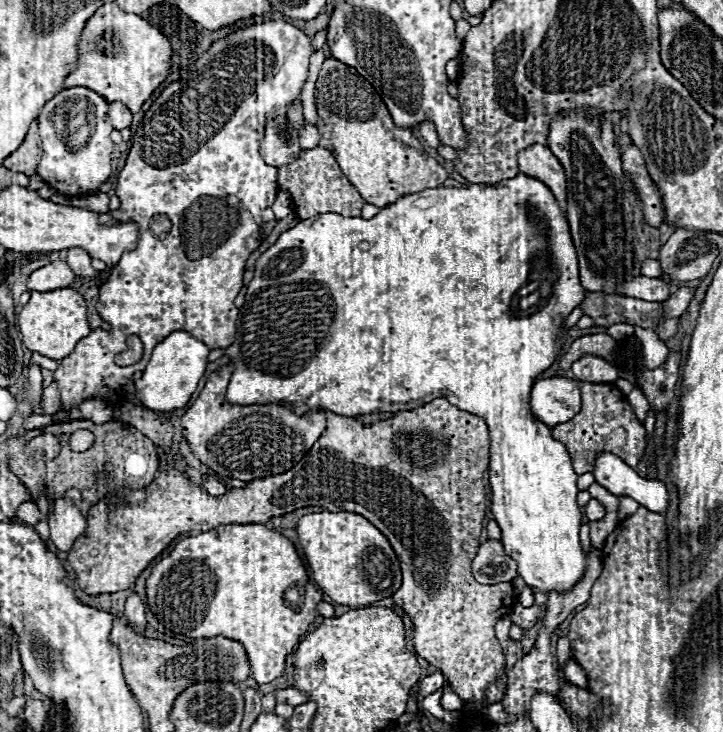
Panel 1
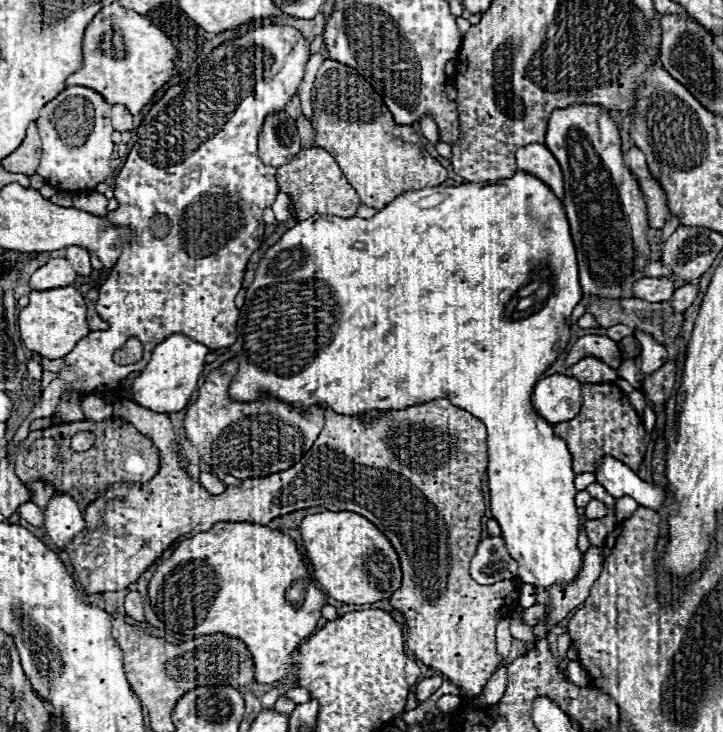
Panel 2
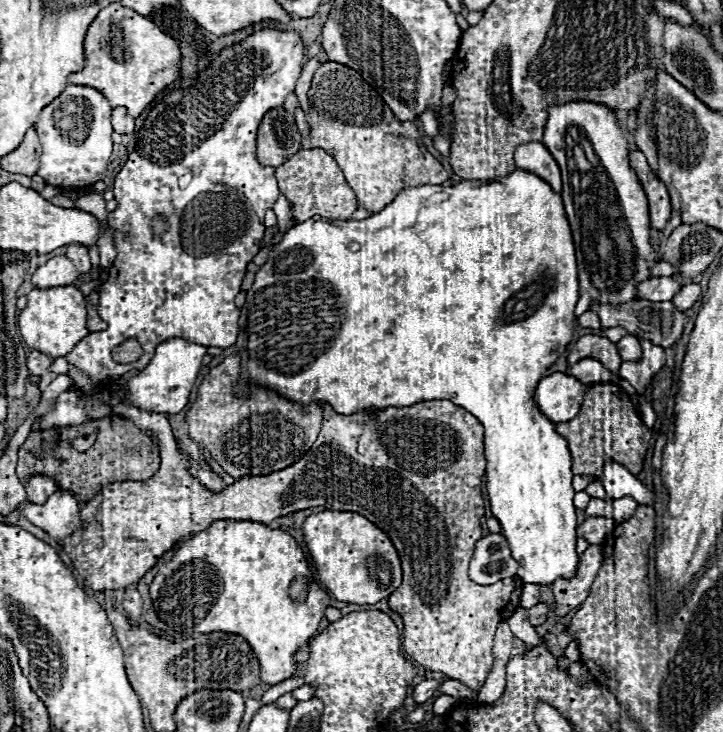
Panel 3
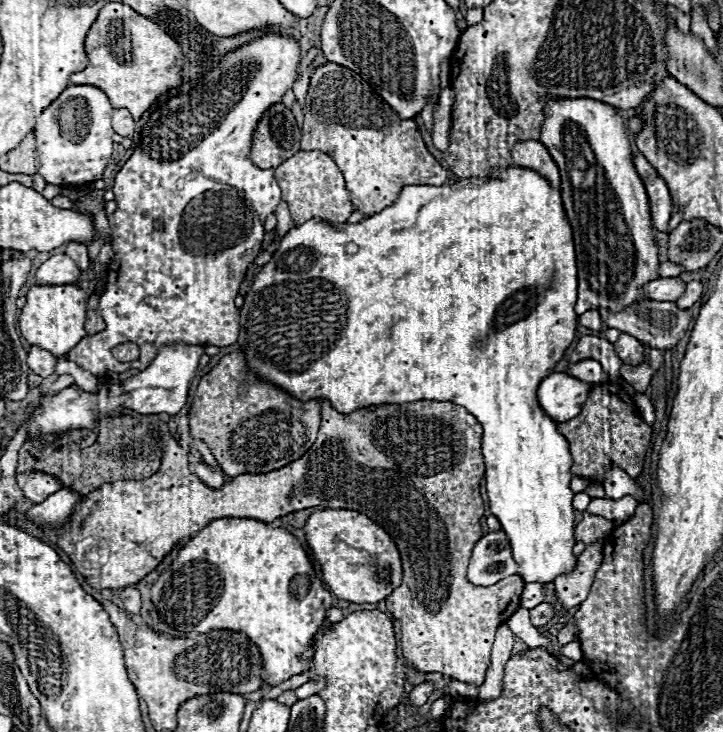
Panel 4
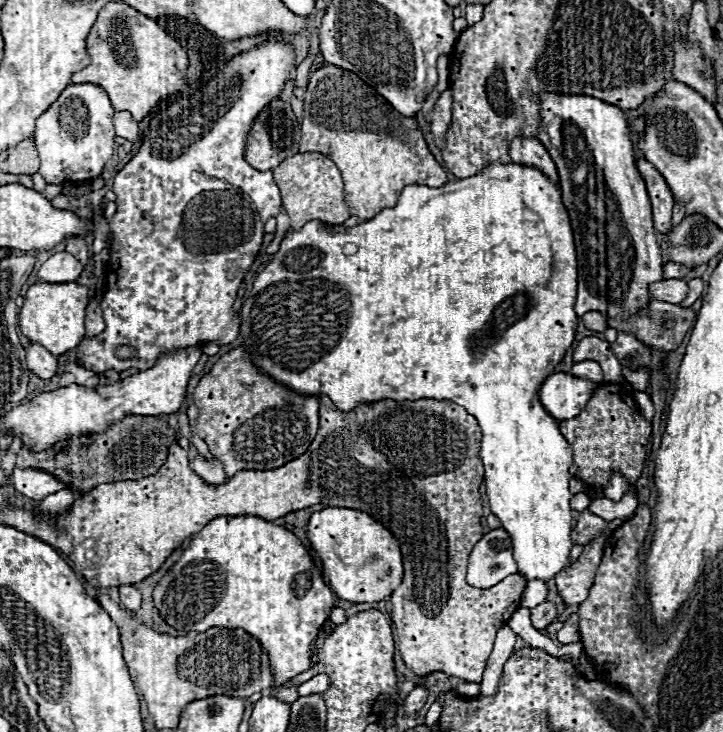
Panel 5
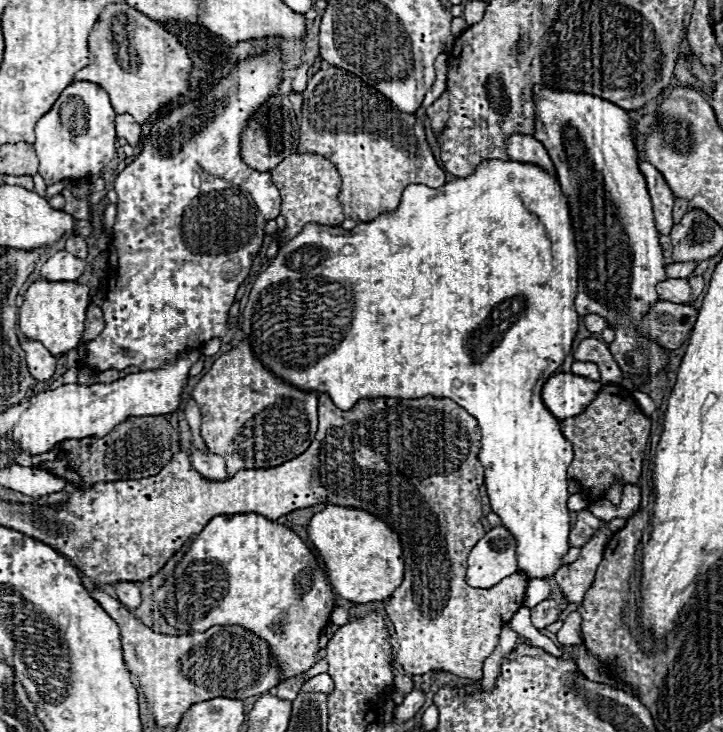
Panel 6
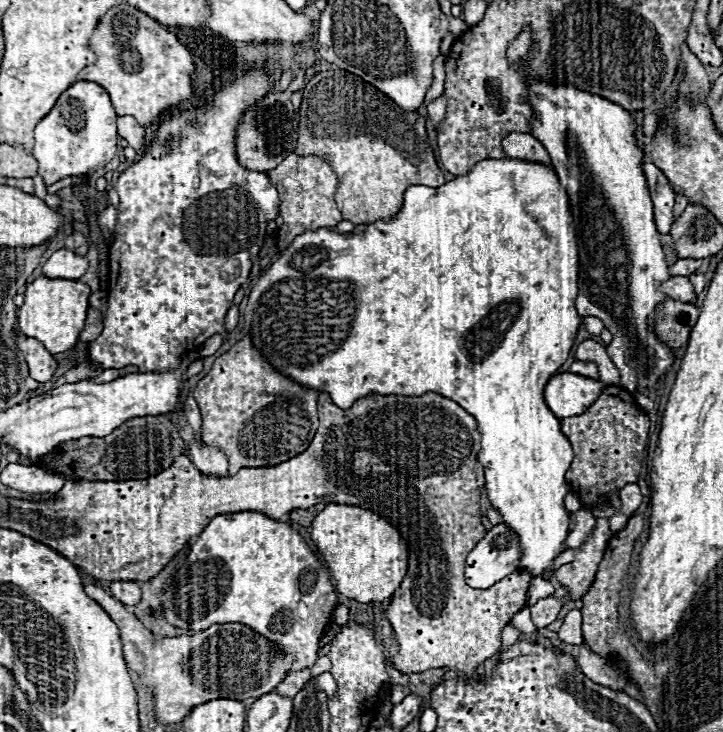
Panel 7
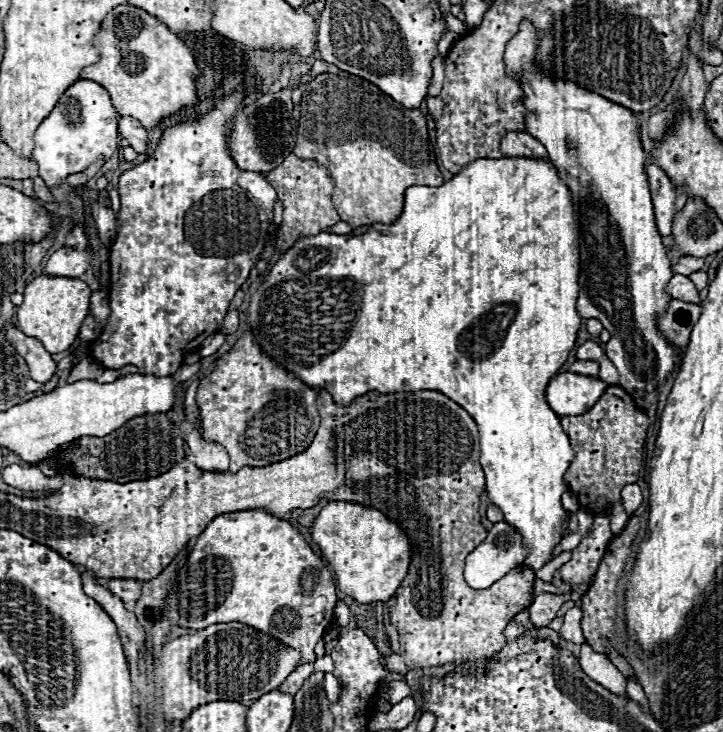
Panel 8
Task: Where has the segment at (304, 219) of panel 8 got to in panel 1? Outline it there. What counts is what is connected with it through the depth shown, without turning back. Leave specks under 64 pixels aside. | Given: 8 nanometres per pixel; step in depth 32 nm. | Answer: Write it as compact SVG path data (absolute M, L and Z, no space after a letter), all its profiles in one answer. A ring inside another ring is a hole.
M322 146L304 150L296 162L282 166L278 170L278 184L280 190L290 192L292 208L300 220L312 218L316 214L328 214L328 212L336 212L342 216L360 216L366 204L364 198L356 192L356 188L340 172L332 152L328 152Z

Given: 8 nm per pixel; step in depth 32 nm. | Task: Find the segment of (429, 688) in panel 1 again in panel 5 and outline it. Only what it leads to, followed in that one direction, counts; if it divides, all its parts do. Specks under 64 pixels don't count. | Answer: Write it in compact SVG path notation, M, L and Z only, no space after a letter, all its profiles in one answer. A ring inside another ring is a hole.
M416 686L404 700L404 710L406 712L418 712L424 704L426 704L426 698L428 698L428 688L426 686Z

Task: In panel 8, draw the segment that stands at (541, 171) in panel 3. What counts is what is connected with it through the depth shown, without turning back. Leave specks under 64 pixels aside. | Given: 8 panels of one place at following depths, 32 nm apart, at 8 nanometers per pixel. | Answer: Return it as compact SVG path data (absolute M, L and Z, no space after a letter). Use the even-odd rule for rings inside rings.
M508 132L502 142L500 150L504 156L522 156L522 158L548 158L546 148L528 132Z

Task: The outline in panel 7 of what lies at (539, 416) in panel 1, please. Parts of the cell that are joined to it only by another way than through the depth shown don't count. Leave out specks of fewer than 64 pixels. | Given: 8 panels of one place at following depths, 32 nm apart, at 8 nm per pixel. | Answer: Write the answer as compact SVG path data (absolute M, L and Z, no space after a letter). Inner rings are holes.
M564 372L548 380L544 388L544 400L548 408L562 420L586 412L586 408L600 396L602 388L604 384L600 380Z

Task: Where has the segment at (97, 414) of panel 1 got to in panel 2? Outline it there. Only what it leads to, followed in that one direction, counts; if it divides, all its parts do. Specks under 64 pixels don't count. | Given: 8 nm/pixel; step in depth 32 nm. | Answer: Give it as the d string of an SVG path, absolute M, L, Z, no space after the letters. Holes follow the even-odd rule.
M98 396L84 398L82 400L82 410L88 416L88 420L94 420L94 422L104 422L104 420L112 418L112 406Z

